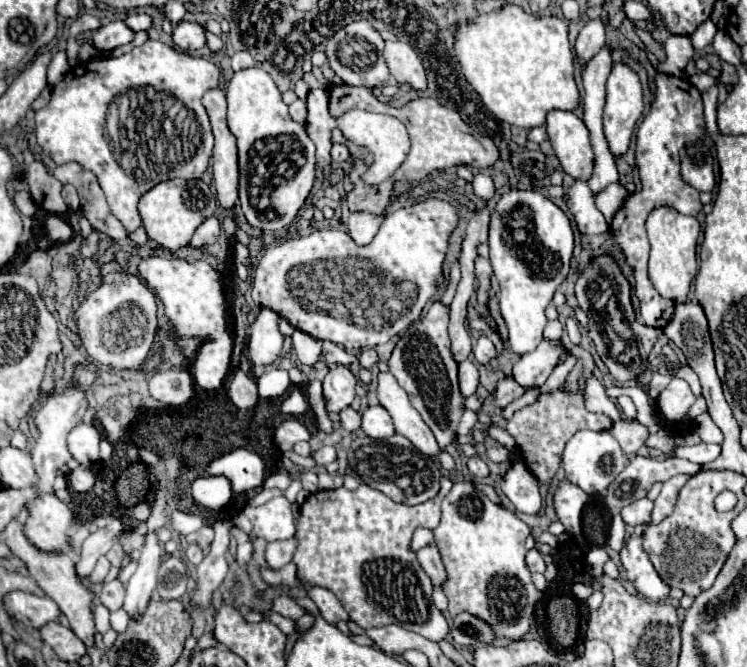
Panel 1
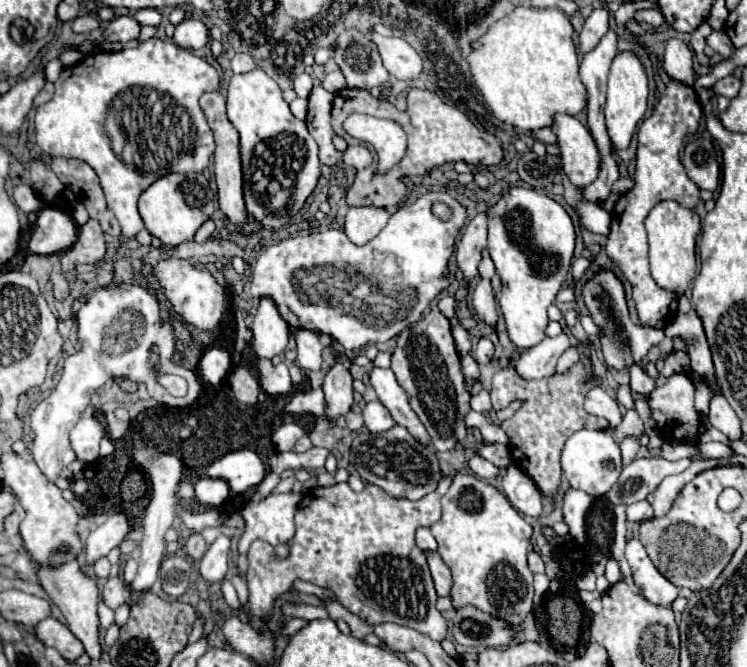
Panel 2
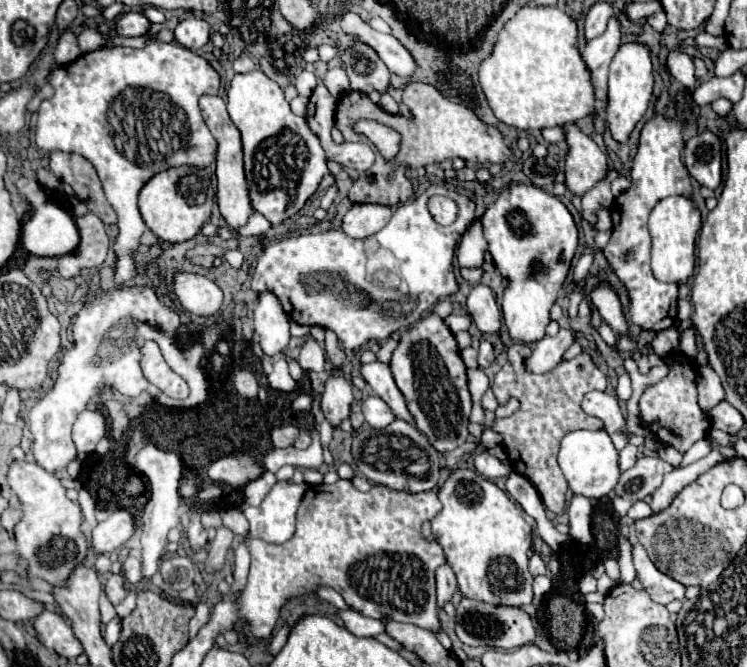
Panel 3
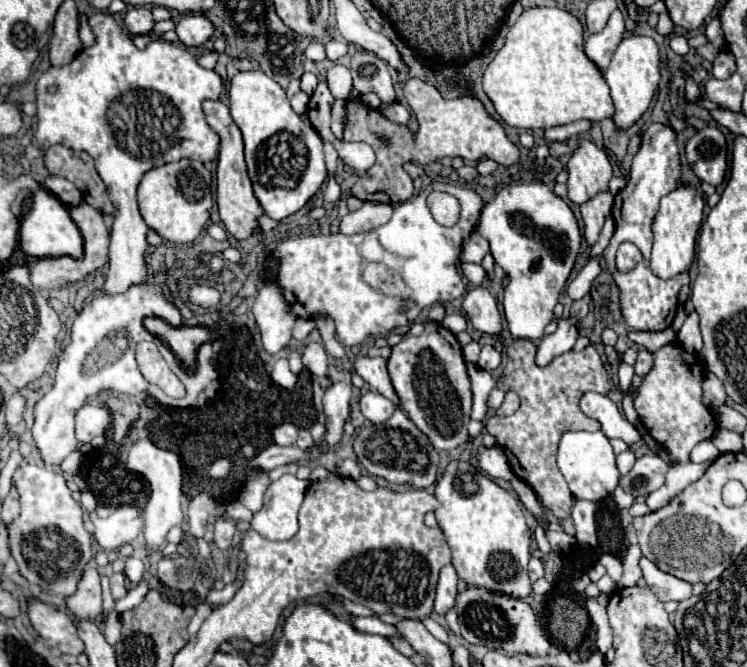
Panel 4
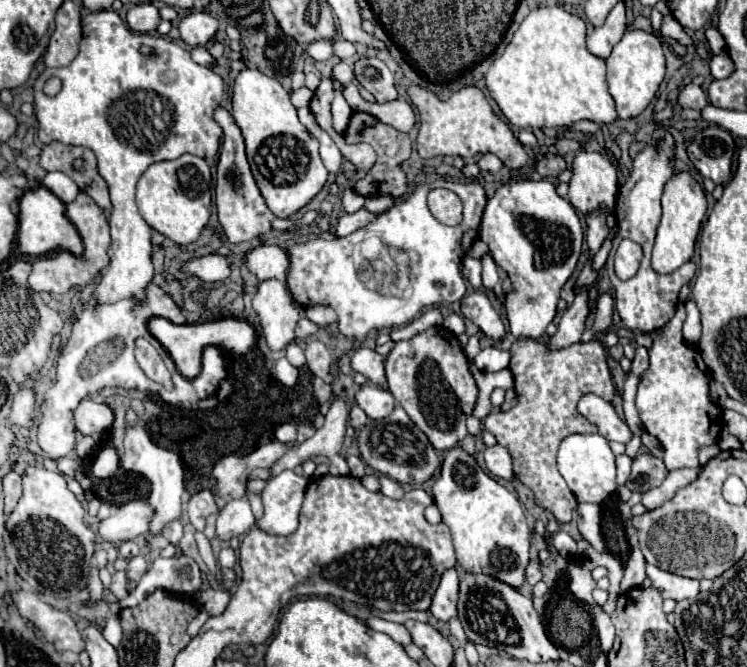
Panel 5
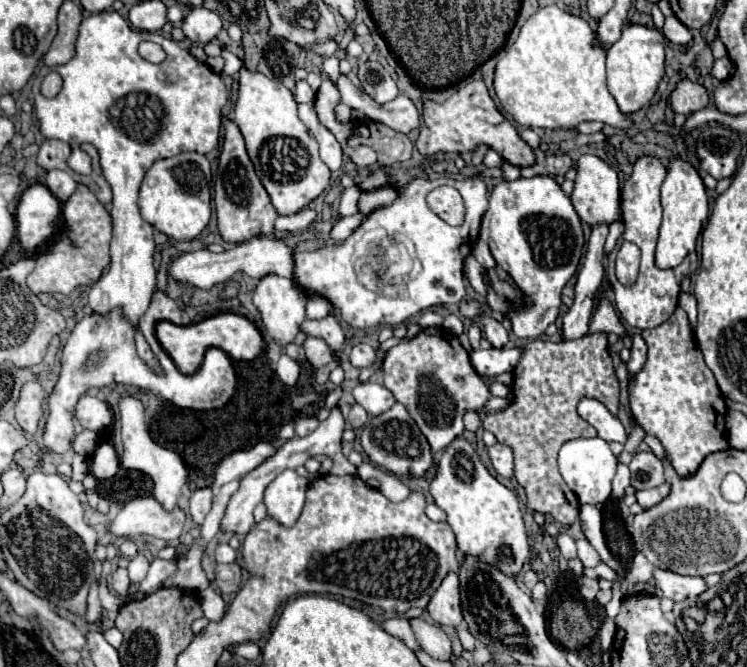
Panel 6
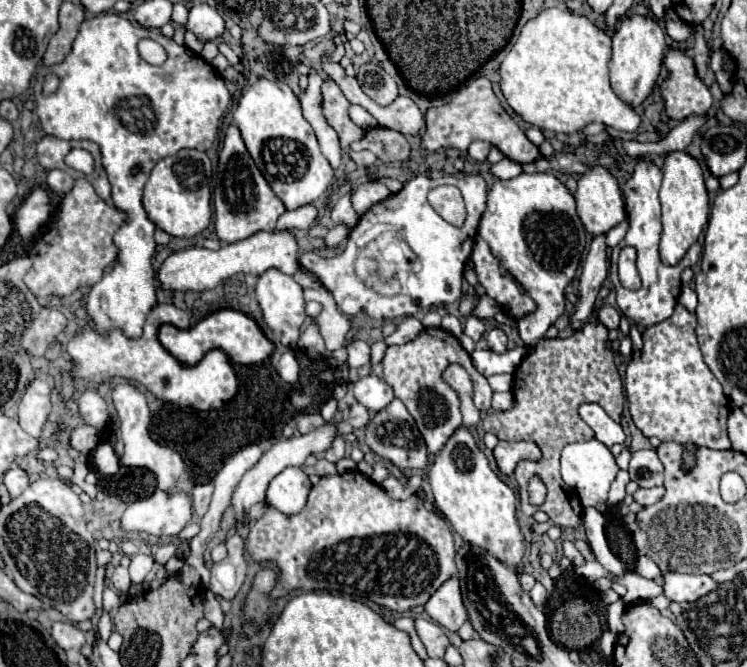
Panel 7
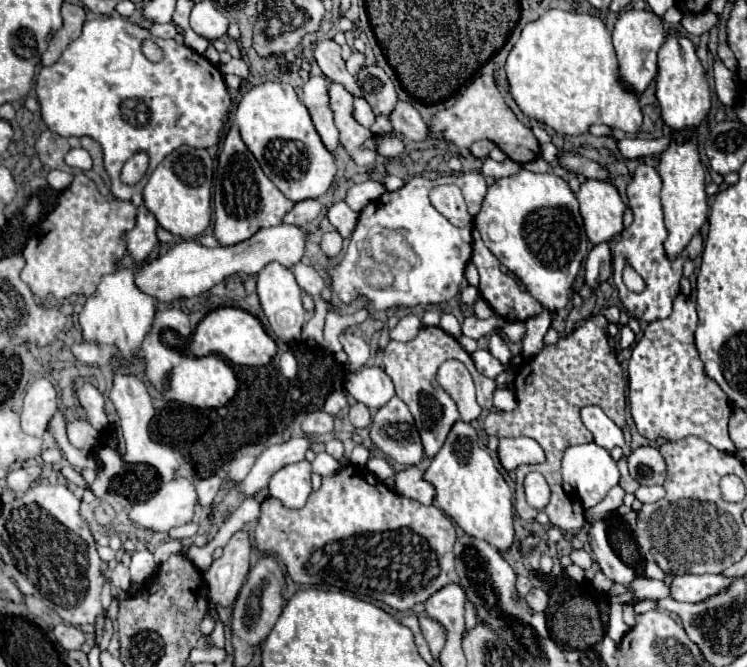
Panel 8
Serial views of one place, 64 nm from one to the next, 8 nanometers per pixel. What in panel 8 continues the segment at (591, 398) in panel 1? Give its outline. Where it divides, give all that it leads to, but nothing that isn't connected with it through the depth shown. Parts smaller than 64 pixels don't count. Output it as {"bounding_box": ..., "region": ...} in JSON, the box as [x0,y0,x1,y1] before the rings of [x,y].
{"bounding_box":[580,406,624,450],"region":[[[584,406],[580,414],[582,414],[582,422],[586,424],[586,428],[594,434],[596,444],[600,444],[606,450],[612,450],[614,446],[624,446],[622,430],[602,412],[602,408]]]}

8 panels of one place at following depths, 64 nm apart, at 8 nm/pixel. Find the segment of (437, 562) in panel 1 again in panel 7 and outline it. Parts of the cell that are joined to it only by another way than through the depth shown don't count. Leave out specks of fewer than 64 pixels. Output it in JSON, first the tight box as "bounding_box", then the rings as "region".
{"bounding_box":[426,576,466,630],"region":[[[452,576],[448,578],[426,602],[426,614],[450,628],[450,630],[460,630],[460,626],[466,622],[466,608],[462,604],[462,596],[460,596],[460,586],[458,586],[458,578]]]}

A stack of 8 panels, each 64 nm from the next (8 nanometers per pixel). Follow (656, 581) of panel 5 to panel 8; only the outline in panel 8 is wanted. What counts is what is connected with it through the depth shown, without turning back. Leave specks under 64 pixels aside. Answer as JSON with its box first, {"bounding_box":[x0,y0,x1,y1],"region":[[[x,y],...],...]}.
{"bounding_box":[670,574,730,602],"region":[[[682,574],[672,576],[670,582],[670,598],[678,602],[702,602],[730,586],[730,578],[724,578],[720,574]]]}

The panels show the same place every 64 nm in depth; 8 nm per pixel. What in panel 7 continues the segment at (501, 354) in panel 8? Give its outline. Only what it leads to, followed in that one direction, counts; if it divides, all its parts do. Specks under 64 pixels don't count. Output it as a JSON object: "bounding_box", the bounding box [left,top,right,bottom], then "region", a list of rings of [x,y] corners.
{"bounding_box":[486,326,508,354],"region":[[[492,326],[492,328],[486,332],[486,342],[488,342],[488,346],[490,346],[494,352],[498,352],[498,354],[506,352],[506,342],[508,342],[508,338],[506,338],[506,334],[504,334],[502,328]]]}

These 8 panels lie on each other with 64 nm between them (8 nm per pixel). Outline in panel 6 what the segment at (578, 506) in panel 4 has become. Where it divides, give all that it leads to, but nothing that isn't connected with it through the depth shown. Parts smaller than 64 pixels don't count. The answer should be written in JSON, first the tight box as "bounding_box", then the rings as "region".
{"bounding_box":[580,504,620,570],"region":[[[592,504],[580,506],[580,522],[582,522],[582,532],[584,532],[586,540],[598,550],[600,558],[604,560],[604,564],[608,564],[610,568],[618,570],[620,564],[618,564],[618,560],[614,560],[614,556],[610,554],[610,550],[606,546],[606,540],[604,540],[602,514],[600,514],[598,506],[592,506]]]}

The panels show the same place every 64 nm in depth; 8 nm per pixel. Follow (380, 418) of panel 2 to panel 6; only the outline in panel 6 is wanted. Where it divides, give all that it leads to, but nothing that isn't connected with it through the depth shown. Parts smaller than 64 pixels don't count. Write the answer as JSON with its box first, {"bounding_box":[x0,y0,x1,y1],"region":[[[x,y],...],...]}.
{"bounding_box":[354,382,394,416],"region":[[[364,382],[354,388],[354,398],[356,402],[370,414],[370,416],[380,416],[386,410],[394,406],[394,396],[386,386],[376,384],[376,382]]]}

